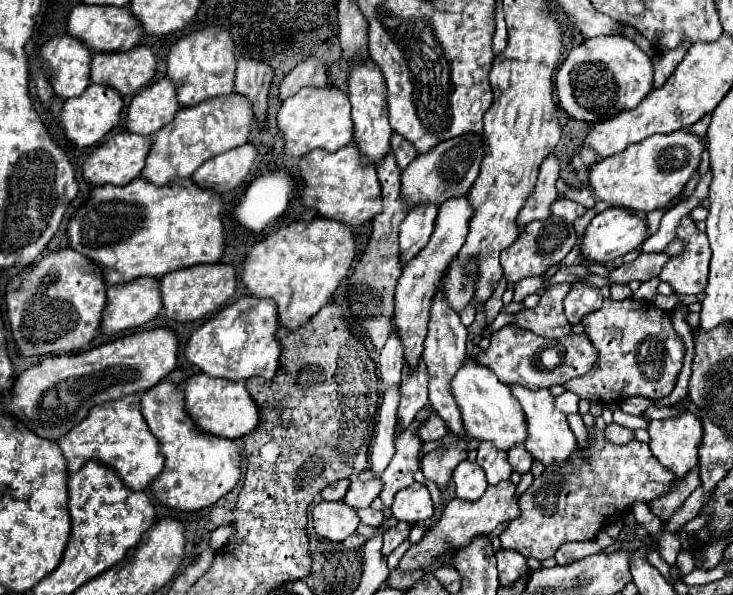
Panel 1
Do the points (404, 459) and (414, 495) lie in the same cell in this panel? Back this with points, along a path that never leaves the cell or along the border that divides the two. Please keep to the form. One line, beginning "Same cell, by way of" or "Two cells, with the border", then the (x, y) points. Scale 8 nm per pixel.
Two cells, with the border (392, 515), (392, 503), (393, 500), (396, 498), (397, 492), (400, 492), (401, 490), (404, 490), (405, 488), (412, 486), (416, 482)

